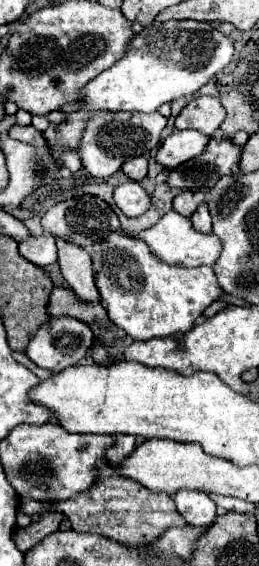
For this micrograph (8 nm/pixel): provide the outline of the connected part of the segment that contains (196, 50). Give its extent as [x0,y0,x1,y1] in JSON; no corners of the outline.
[58,21,234,149]

